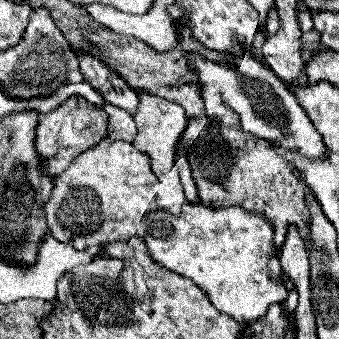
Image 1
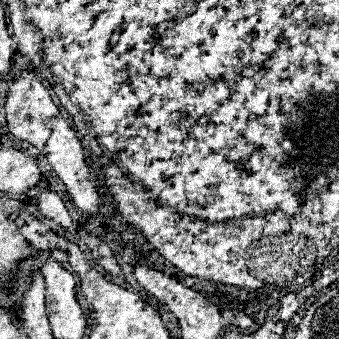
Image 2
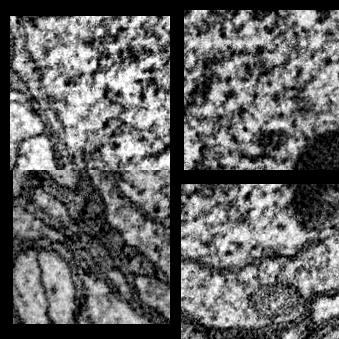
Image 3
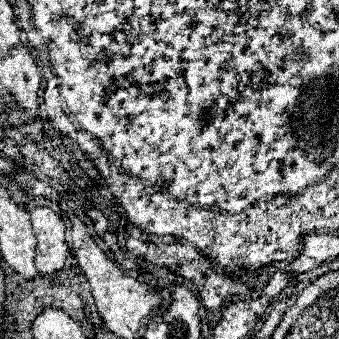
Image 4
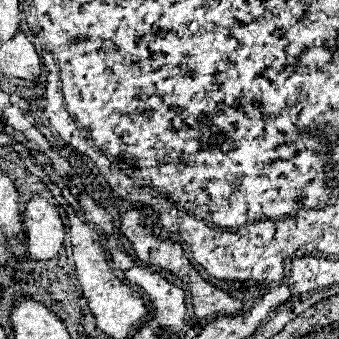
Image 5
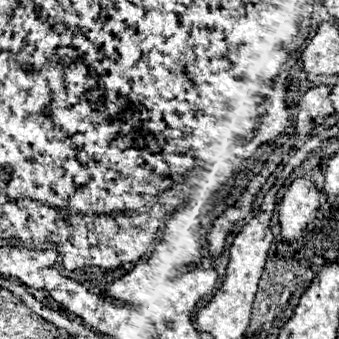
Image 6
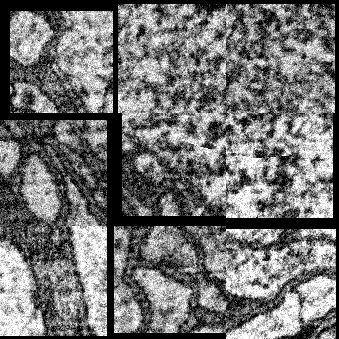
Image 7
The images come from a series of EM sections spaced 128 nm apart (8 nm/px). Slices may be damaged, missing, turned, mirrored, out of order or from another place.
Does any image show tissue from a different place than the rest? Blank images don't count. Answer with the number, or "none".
1

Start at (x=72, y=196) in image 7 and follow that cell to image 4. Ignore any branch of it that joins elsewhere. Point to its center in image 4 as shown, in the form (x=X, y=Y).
(x=123, y=300)

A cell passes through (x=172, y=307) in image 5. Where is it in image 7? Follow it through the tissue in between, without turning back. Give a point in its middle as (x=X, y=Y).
(x=170, y=300)

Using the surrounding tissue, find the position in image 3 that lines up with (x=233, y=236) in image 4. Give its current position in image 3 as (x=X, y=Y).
(x=233, y=295)

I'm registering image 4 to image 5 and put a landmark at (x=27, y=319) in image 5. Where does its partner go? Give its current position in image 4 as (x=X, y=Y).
(x=31, y=312)

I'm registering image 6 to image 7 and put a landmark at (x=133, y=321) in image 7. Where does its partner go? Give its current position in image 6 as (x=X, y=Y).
(x=208, y=320)

